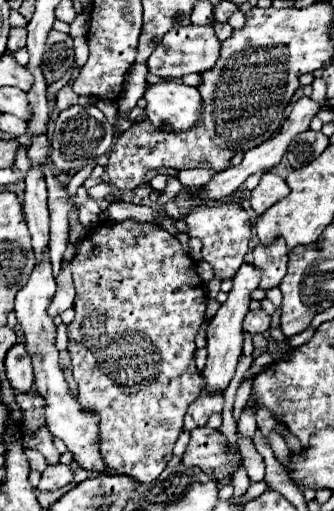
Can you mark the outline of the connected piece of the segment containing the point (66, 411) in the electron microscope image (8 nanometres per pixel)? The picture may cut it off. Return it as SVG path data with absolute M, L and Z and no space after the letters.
M48 252L44 254L44 262L36 264L28 284L16 294L16 318L18 324L24 332L26 338L26 350L32 358L34 364L34 388L36 392L44 398L46 404L46 426L52 432L52 436L60 438L68 452L72 452L74 462L90 472L108 472L108 466L102 460L100 454L100 432L98 432L98 416L92 414L90 410L86 410L70 392L68 382L64 378L64 372L60 370L58 364L58 350L56 350L56 326L54 320L48 316L46 308L50 306L52 298L56 292L56 282L52 276L52 268L50 268L50 260L48 260Z

